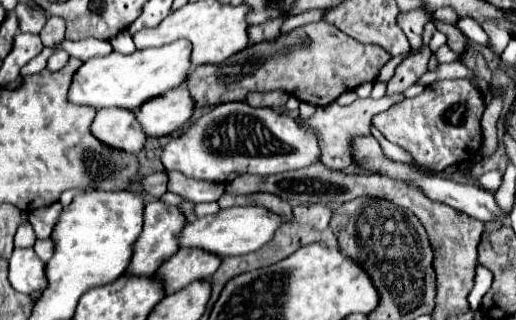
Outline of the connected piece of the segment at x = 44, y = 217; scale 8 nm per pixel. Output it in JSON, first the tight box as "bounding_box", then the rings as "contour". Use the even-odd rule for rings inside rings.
{"bounding_box":[29,202,61,239],"contour":[[[55,202],[55,204],[43,206],[43,208],[29,214],[29,222],[33,224],[38,239],[46,239],[51,236],[51,230],[55,226],[55,220],[57,220],[59,212],[61,212],[61,204]]]}

